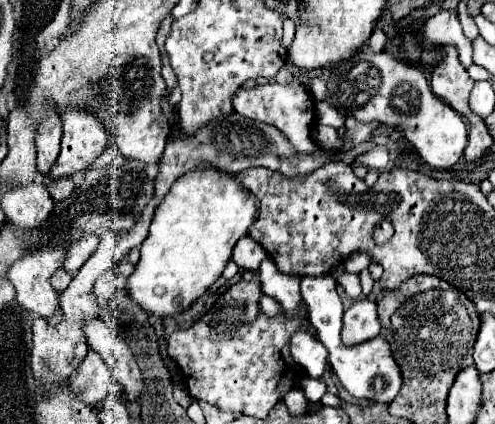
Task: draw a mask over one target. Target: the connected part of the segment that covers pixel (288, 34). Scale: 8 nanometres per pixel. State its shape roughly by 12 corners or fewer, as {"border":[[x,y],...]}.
{"border":[[283,19],[284,47],[288,50],[296,33],[297,23]]}

